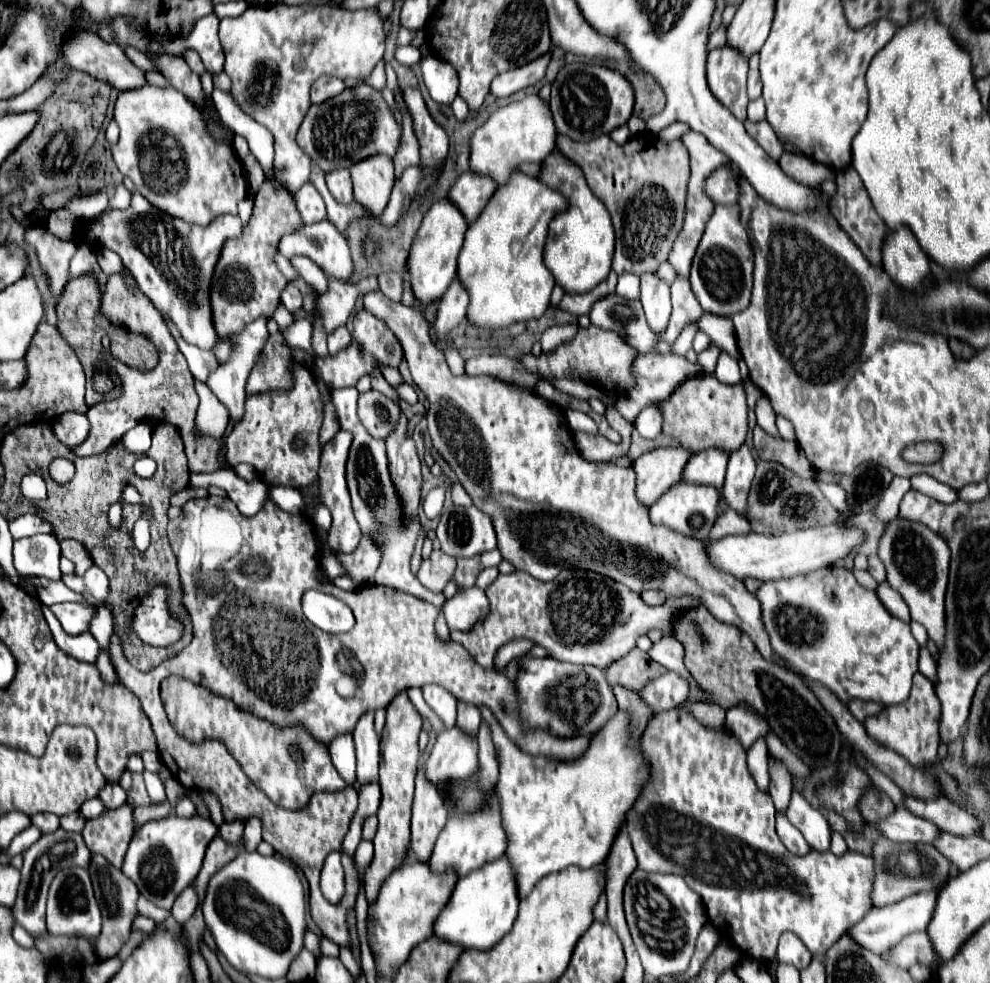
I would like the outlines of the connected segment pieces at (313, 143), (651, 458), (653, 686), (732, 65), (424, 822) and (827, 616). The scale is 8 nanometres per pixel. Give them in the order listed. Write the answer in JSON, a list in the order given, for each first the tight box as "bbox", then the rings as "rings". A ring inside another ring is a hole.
[{"bbox":[295,87,401,173],"rings":[[[363,87],[363,99],[355,97],[351,89],[345,89],[341,95],[321,105],[313,105],[307,111],[295,137],[297,145],[325,173],[341,167],[351,167],[353,163],[359,163],[373,155],[389,155],[389,159],[393,159],[399,147],[399,139],[401,139],[401,125],[391,115],[383,95],[371,91],[369,87]]]},{"bbox":[635,447,693,505],"rings":[[[659,447],[635,459],[639,501],[653,505],[669,487],[677,485],[691,455],[693,451],[683,447]]]},{"bbox":[637,671,689,717],"rings":[[[667,671],[661,677],[649,681],[641,691],[637,691],[641,701],[649,707],[651,717],[671,711],[689,697],[689,683],[675,671]]]},{"bbox":[707,47,747,121],"rings":[[[721,47],[707,57],[707,85],[713,97],[727,107],[739,121],[747,119],[747,61],[741,61],[741,53],[733,53],[729,47]]]},{"bbox":[411,769,449,861],"rings":[[[419,769],[415,781],[413,817],[411,817],[411,851],[419,861],[429,861],[435,841],[449,819],[449,811],[437,795],[437,789],[425,781],[423,769]]]},{"bbox":[755,567,919,705],"rings":[[[829,567],[793,579],[765,581],[755,591],[755,597],[761,603],[761,621],[769,635],[771,649],[791,673],[809,683],[823,685],[845,705],[853,699],[899,705],[909,697],[911,679],[917,673],[919,645],[913,639],[909,625],[887,613],[875,591],[857,585],[851,571]]]}]

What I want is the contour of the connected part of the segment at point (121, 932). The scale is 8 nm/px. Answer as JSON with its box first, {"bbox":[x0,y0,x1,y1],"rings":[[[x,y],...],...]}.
{"bbox":[89,855,139,961],"rings":[[[93,855],[91,857],[89,875],[91,875],[91,881],[93,881],[95,899],[101,907],[101,913],[103,913],[103,931],[93,943],[95,957],[97,957],[97,961],[107,961],[109,957],[115,957],[119,953],[119,949],[125,945],[125,941],[131,935],[131,923],[133,923],[133,917],[137,915],[135,903],[139,899],[139,891],[137,891],[135,883],[129,877],[125,877],[121,873],[121,869],[113,867],[103,855]]]}

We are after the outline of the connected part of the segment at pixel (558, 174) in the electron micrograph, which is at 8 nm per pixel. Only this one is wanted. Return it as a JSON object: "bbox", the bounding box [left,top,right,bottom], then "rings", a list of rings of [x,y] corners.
{"bbox":[539,149,615,293],"rings":[[[557,149],[543,161],[539,179],[569,201],[569,209],[555,217],[549,225],[545,265],[553,271],[555,281],[565,289],[565,293],[589,291],[605,281],[611,271],[615,233],[609,211],[601,201],[597,201],[597,197],[593,197],[591,189],[585,185],[585,177],[581,177],[581,169],[577,169],[577,165],[569,165],[569,161],[561,161],[561,153],[557,153]]]}

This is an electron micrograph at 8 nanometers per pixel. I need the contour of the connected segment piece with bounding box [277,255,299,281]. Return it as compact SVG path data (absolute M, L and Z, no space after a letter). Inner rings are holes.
M277 255L277 265L279 265L279 269L283 271L283 275L285 275L289 281L293 281L293 279L297 279L297 277L299 277L297 269L295 269L295 267L293 267L289 261L285 261L285 257Z

